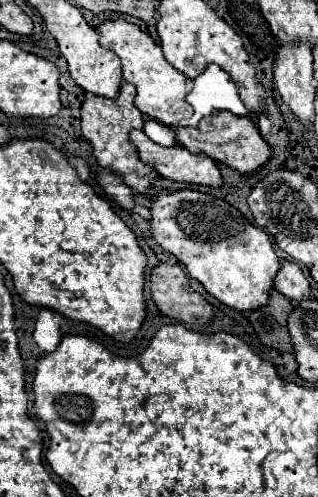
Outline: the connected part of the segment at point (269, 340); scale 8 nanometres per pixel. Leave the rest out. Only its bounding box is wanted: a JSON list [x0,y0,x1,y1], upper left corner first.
[249,289,293,351]

